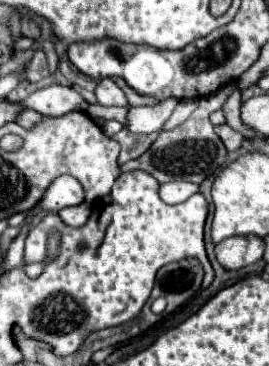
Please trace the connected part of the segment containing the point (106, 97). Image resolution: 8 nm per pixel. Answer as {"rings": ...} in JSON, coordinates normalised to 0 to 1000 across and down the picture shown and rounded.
{"rings":[[[387,213],[364,224],[357,268],[379,290],[461,290],[461,295],[476,295],[476,273],[468,273],[461,251],[409,213]]]}

